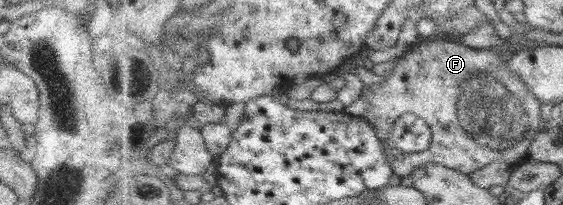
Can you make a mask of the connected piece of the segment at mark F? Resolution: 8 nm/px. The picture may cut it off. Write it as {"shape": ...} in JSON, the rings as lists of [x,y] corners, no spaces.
{"shape":[[[429,38],[422,40],[415,49],[409,50],[403,56],[398,58],[396,66],[390,76],[384,78],[383,82],[377,85],[363,87],[362,95],[372,104],[372,108],[366,112],[366,119],[373,124],[375,132],[379,134],[382,140],[390,138],[391,131],[394,129],[396,120],[407,113],[415,113],[417,116],[424,118],[427,124],[431,127],[433,136],[430,148],[423,152],[403,153],[401,151],[387,149],[386,153],[390,156],[390,163],[393,166],[394,174],[400,178],[408,177],[412,172],[424,164],[434,162],[442,164],[447,168],[455,169],[463,174],[470,175],[472,172],[478,171],[480,168],[485,168],[488,164],[493,164],[496,160],[524,160],[524,156],[530,151],[528,148],[534,144],[534,138],[540,131],[540,120],[542,117],[542,103],[534,92],[527,88],[527,84],[521,80],[519,76],[511,67],[508,61],[503,61],[501,55],[491,49],[476,49],[471,48],[469,45],[463,44],[459,39],[447,38]]]}

